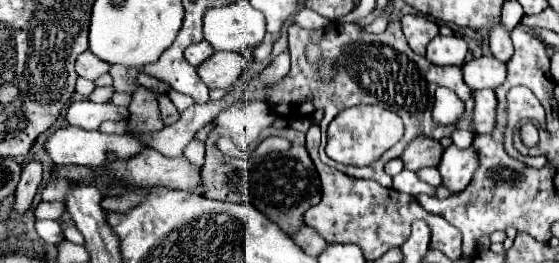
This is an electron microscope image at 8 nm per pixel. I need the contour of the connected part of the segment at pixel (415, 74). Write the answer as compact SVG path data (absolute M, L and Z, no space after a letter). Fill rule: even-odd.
M390 22L388 28L382 34L364 34L360 24L342 24L342 26L326 26L320 30L306 30L300 28L298 24L292 24L288 28L290 34L290 46L292 46L292 70L290 74L278 82L274 88L268 92L268 106L280 114L280 116L310 116L316 108L324 109L324 117L319 126L321 130L321 144L319 155L322 162L336 168L337 170L352 176L352 178L362 178L362 180L376 180L384 188L392 188L392 178L386 178L384 164L392 158L398 158L404 148L408 146L410 140L418 136L428 136L434 140L440 140L444 136L450 136L452 128L440 128L432 120L432 104L434 104L434 92L440 86L446 86L458 94L460 100L466 102L466 130L472 128L472 112L474 112L474 98L472 90L466 86L462 80L462 70L460 68L434 68L424 56L416 54L400 28L400 22ZM306 40L314 40L322 48L322 58L332 60L338 74L330 84L322 84L318 80L318 64L308 66L304 58L304 44ZM358 104L382 104L384 108L390 108L402 116L406 132L402 140L384 152L376 162L370 166L358 168L358 166L338 166L338 163L330 159L325 152L327 141L327 128L338 115L338 112L358 106Z

